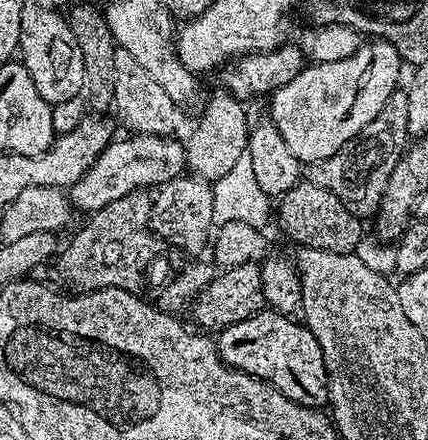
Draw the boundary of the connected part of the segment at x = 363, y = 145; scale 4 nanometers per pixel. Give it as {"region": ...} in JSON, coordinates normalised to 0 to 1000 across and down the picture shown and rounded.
{"region":[[[923,209],[902,232],[895,250],[841,298],[827,320],[815,323],[808,332],[797,332],[773,359],[759,359],[752,368],[722,370],[710,386],[713,411],[727,414],[738,427],[757,427],[757,436],[776,436],[776,445],[785,445],[785,455],[794,455],[794,464],[804,464],[804,473],[813,473],[813,482],[822,482],[832,493],[848,500],[871,498],[888,473],[916,391],[953,339],[949,314],[960,311],[953,291],[956,225],[956,211]]]}

